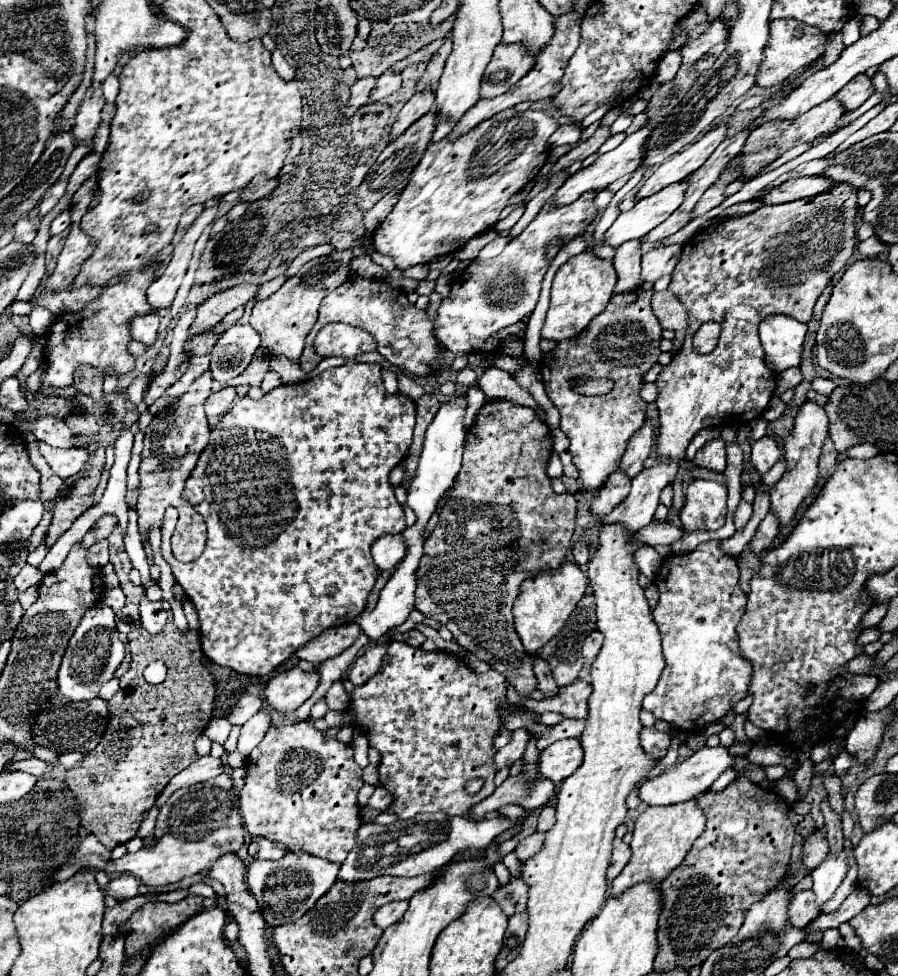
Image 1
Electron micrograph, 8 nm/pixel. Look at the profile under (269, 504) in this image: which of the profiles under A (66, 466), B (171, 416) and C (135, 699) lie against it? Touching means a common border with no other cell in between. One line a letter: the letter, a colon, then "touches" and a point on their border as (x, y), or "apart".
A: apart
B: touches (192, 471)
C: touches (200, 644)

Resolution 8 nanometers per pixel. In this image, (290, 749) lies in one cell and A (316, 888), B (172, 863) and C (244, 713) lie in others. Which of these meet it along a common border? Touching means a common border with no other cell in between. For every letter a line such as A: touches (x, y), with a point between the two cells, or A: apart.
A: touches (315, 856)
B: touches (241, 815)
C: apart

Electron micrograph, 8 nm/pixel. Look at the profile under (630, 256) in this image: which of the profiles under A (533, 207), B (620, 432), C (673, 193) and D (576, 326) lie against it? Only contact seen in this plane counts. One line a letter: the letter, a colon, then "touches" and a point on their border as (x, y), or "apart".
A: apart
B: touches (627, 290)
C: touches (628, 240)
D: touches (616, 275)

